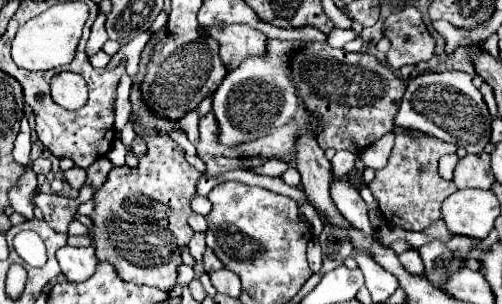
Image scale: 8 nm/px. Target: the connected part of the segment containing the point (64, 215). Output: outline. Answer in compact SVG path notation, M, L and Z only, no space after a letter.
M84 186L77 198L65 198L65 196L59 196L59 194L37 194L35 204L41 208L45 222L55 232L67 232L67 226L73 220L77 206L92 199L93 195L93 188Z

